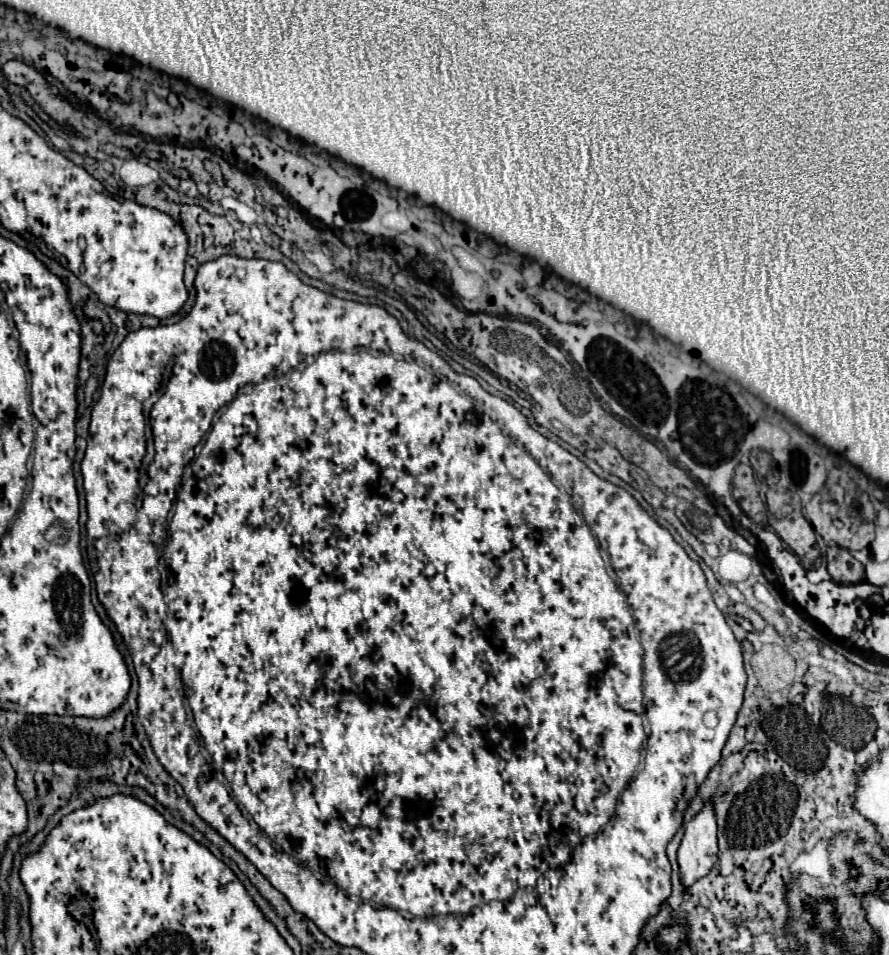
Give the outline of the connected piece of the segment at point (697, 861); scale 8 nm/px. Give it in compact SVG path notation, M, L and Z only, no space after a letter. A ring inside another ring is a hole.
M704 805L704 809L686 825L686 833L678 849L682 885L690 889L700 877L708 875L716 863L716 855L716 817L712 813L712 805Z

